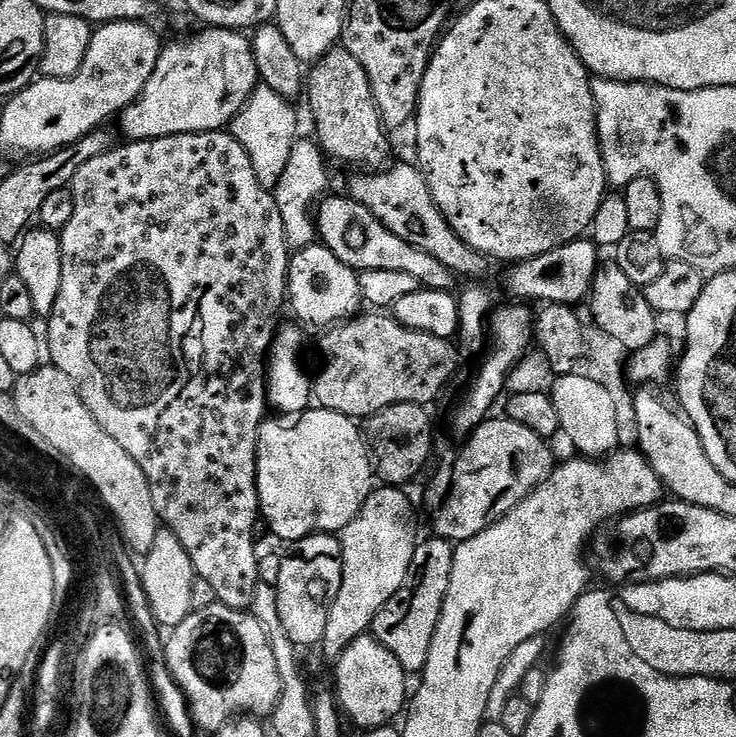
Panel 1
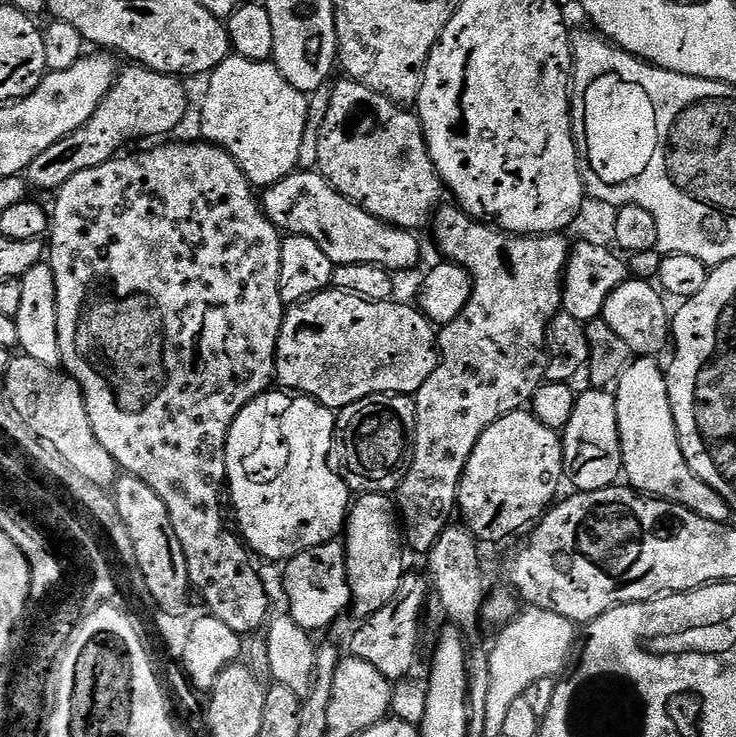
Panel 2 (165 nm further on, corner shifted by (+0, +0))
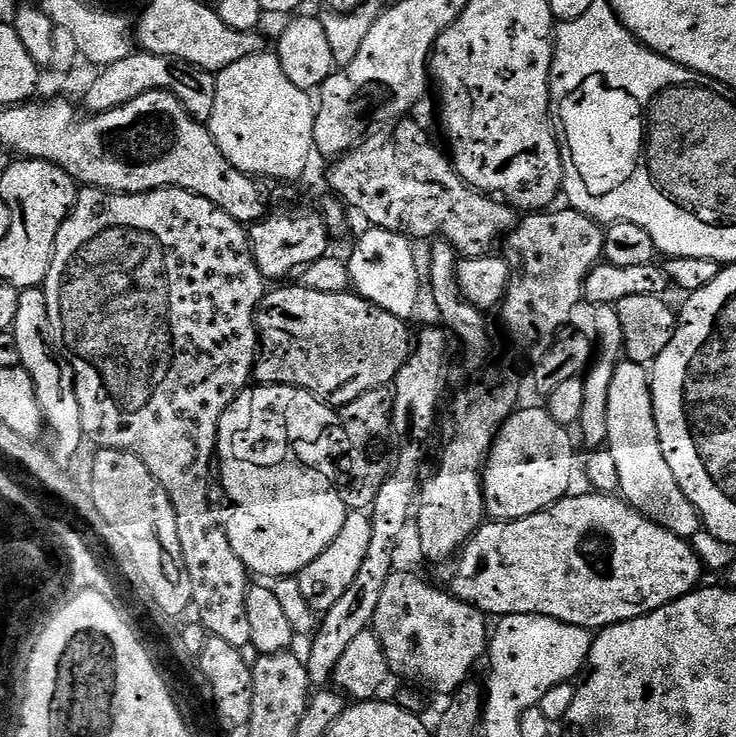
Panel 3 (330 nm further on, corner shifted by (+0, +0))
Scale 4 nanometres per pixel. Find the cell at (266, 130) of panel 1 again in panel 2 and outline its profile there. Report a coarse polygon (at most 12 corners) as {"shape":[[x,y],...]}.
{"shape":[[232,54],[202,104],[207,143],[269,188],[298,166],[307,95]]}

